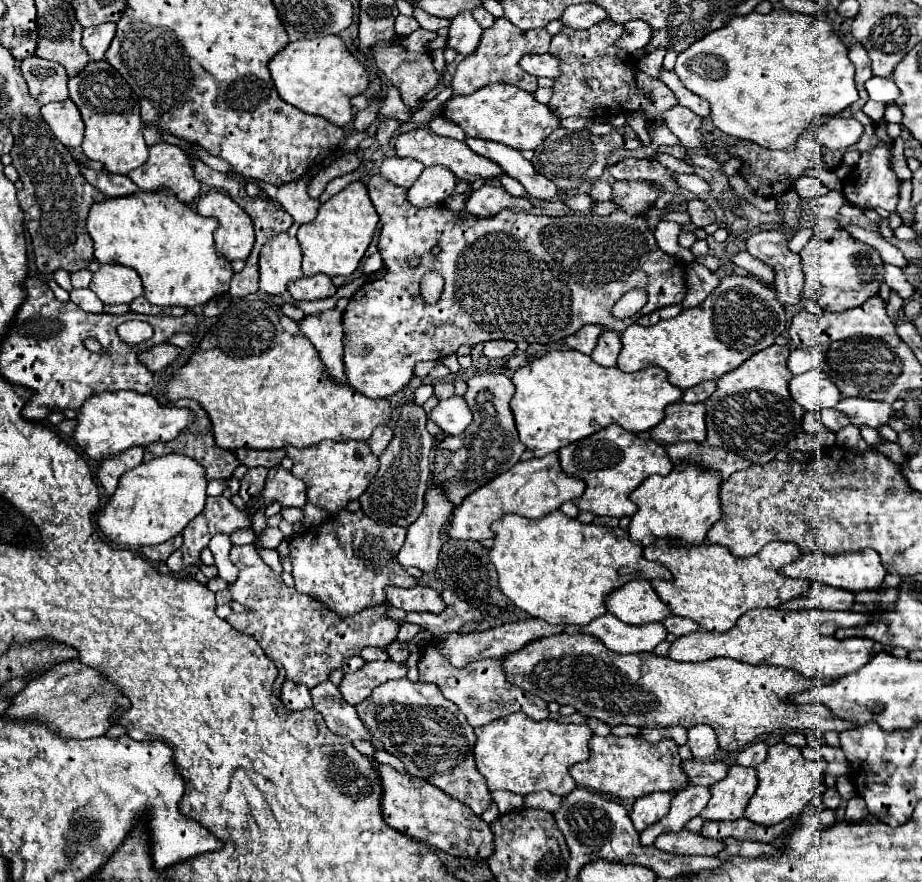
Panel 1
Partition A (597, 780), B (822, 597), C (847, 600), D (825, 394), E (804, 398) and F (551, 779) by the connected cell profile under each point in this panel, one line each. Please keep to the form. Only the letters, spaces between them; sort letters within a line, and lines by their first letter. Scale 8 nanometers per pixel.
A
B C
D E
F

